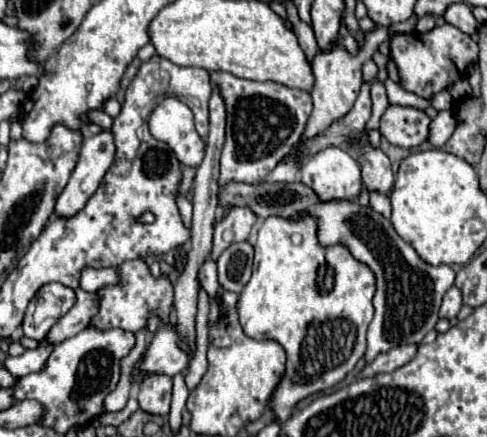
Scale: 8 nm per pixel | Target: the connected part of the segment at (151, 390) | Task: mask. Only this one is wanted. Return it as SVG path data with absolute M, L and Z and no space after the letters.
M145 374L139 390L139 406L149 414L169 414L171 378L165 374Z

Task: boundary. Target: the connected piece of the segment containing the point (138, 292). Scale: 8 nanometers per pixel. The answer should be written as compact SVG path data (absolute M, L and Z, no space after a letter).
M131 260L127 264L121 264L119 274L121 274L119 286L99 290L101 304L99 304L99 312L91 320L91 326L123 328L123 330L137 332L139 328L143 328L147 324L147 318L151 314L157 314L163 322L169 322L169 312L173 306L173 286L165 276L155 280L149 272L149 266L145 260Z

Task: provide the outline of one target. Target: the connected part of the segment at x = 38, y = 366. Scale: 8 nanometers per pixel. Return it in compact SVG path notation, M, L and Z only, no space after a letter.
M45 344L35 350L27 350L23 356L17 356L17 358L9 356L5 362L5 368L11 372L13 378L23 378L27 374L41 372L43 366L47 364L51 350L53 350L53 344Z

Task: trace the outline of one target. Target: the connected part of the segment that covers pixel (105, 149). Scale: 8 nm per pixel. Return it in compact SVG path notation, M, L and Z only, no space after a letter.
M103 130L83 140L83 146L79 152L79 164L71 174L69 184L65 186L65 190L57 200L57 206L55 206L57 216L69 218L83 208L83 204L97 190L101 178L111 166L113 156L115 156L115 140L111 130Z

